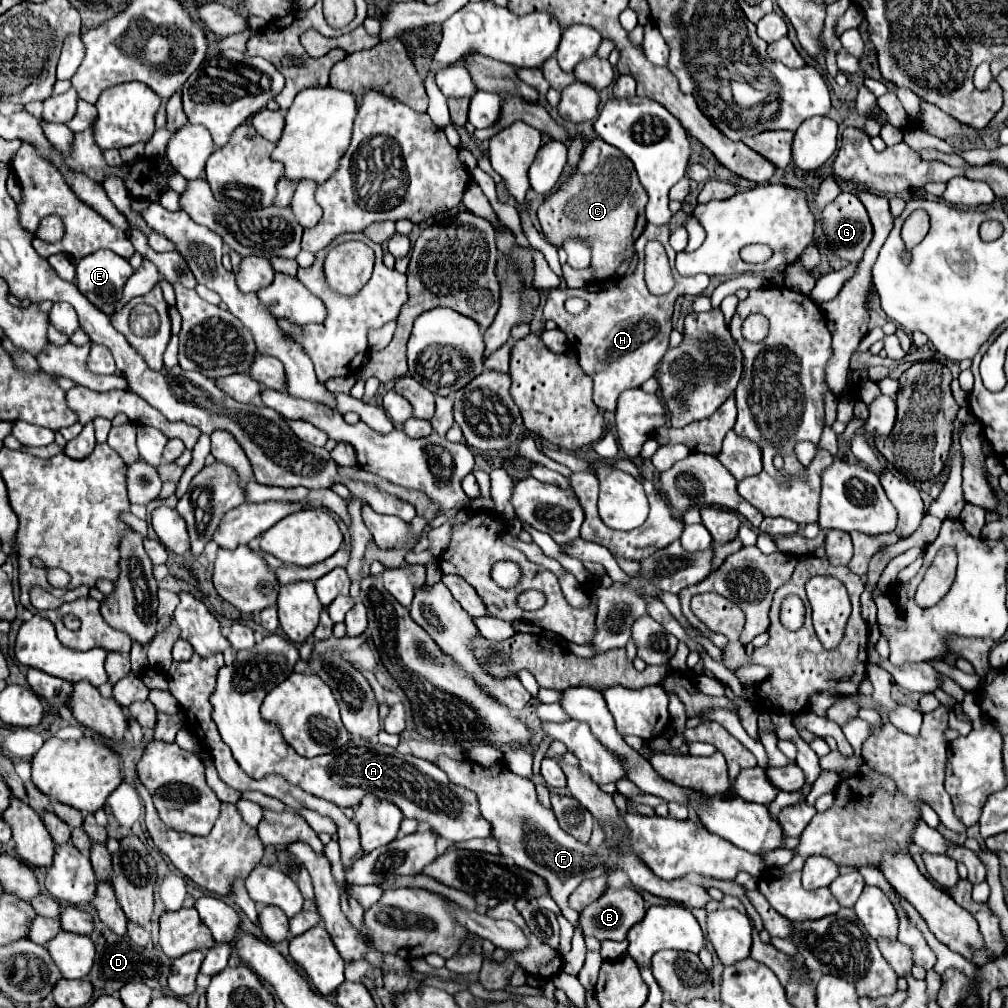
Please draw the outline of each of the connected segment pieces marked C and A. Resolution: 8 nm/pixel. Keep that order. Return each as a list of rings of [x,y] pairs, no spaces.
[[[592,139],[582,155],[580,165],[568,181],[538,207],[538,219],[544,235],[560,247],[568,237],[580,237],[592,245],[592,271],[596,279],[610,279],[626,261],[628,247],[646,227],[644,207],[648,195],[642,189],[634,165],[616,147]]]
[[[270,635],[252,649],[240,651],[236,661],[232,665],[224,665],[218,673],[218,685],[210,697],[214,707],[212,717],[224,743],[232,749],[236,763],[248,777],[262,779],[266,775],[280,775],[290,785],[296,785],[306,793],[332,801],[340,807],[354,807],[366,793],[376,793],[378,797],[386,797],[398,805],[404,817],[426,821],[436,835],[452,843],[492,835],[492,825],[488,825],[482,817],[476,795],[470,789],[452,785],[446,773],[426,759],[402,755],[400,763],[400,753],[384,745],[344,747],[338,753],[320,755],[316,759],[306,759],[294,753],[276,725],[270,725],[260,717],[260,705],[268,693],[268,687],[282,683],[292,673],[292,665],[296,665],[298,659],[300,655],[292,641],[280,635]]]

